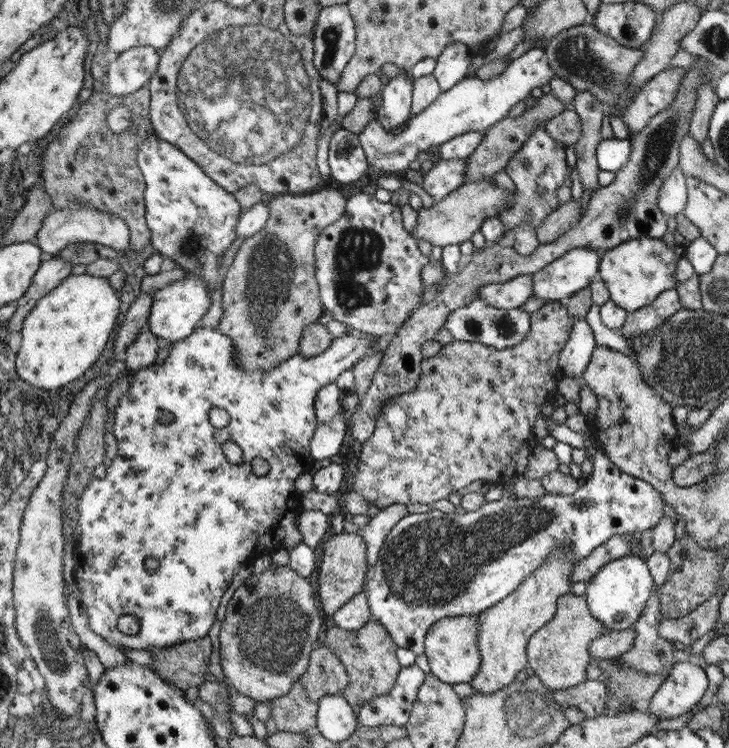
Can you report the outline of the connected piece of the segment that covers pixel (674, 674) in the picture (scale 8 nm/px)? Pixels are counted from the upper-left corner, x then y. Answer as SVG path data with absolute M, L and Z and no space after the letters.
M681 660L671 666L669 676L653 694L649 710L661 720L673 720L691 710L703 698L707 688L705 670L701 670L695 660Z

